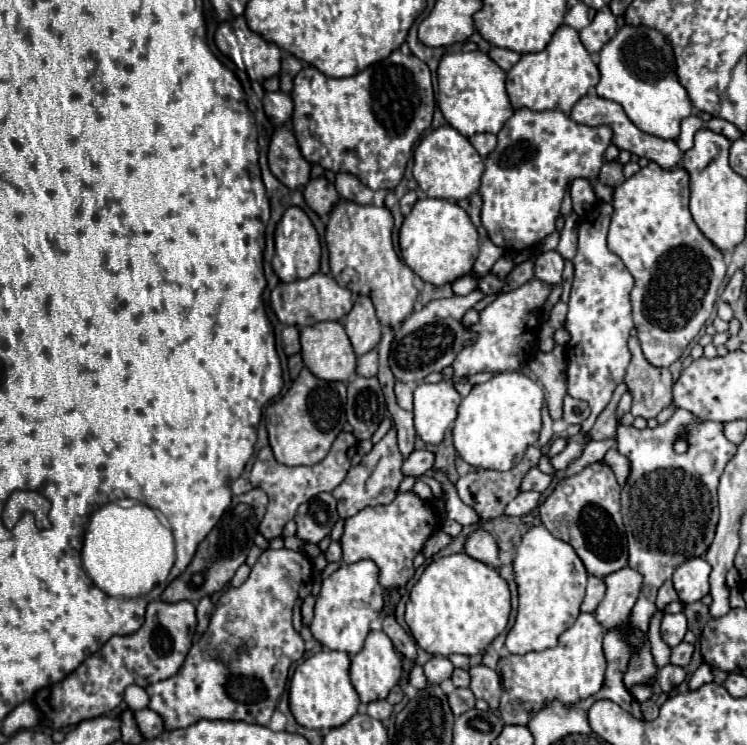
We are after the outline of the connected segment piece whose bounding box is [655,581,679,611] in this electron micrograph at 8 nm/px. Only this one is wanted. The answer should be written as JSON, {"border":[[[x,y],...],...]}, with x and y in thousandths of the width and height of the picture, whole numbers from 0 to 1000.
{"border":[[[890,780],[885,785],[885,791],[882,791],[882,799],[880,799],[877,811],[880,817],[888,820],[890,812],[898,809],[898,807],[909,807],[909,799],[906,799],[904,788],[898,788],[898,780]]]}

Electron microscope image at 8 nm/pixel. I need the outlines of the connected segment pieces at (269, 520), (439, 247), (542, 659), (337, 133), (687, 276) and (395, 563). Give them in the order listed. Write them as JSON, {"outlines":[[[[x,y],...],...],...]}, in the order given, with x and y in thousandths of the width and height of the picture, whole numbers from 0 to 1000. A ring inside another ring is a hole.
{"outlines":[[[[456,581],[443,605],[438,608],[438,613],[419,624],[419,627],[384,627],[384,624],[376,624],[368,619],[365,613],[365,605],[363,600],[352,600],[347,608],[344,608],[344,616],[339,621],[339,630],[336,630],[336,638],[333,638],[333,646],[339,654],[347,654],[357,662],[360,667],[360,678],[357,678],[357,689],[347,705],[347,715],[363,726],[368,721],[376,718],[379,707],[384,699],[390,699],[398,689],[398,681],[403,675],[408,675],[411,670],[422,667],[424,662],[443,662],[454,648],[459,648],[459,643],[465,640],[465,632],[470,627],[470,613],[478,608],[478,589],[473,587],[473,581]]],[[[572,264],[561,267],[542,291],[534,310],[534,337],[553,366],[569,380],[590,385],[631,366],[641,340],[641,315],[628,289],[609,270]]],[[[775,823],[767,842],[762,842],[748,863],[730,874],[711,874],[703,879],[679,879],[665,890],[665,903],[671,906],[673,925],[681,936],[671,936],[671,965],[684,973],[705,973],[708,962],[719,952],[730,949],[738,938],[748,938],[756,946],[783,938],[799,930],[807,919],[810,906],[810,879],[805,871],[810,844],[797,831],[794,823]]],[[[526,68],[515,82],[465,103],[435,103],[408,87],[390,122],[392,181],[403,208],[416,221],[427,219],[446,232],[475,235],[494,254],[529,254],[550,213],[564,179],[574,173],[582,146],[574,90],[556,74]]],[[[874,216],[821,256],[821,291],[813,323],[815,334],[837,353],[850,374],[850,385],[845,388],[847,434],[861,477],[877,493],[896,493],[933,452],[936,442],[954,420],[960,391],[973,361],[968,340],[938,318],[938,310],[922,286],[922,262],[922,232],[912,221],[888,227]]],[[[553,659],[531,662],[521,678],[483,683],[483,689],[462,697],[462,713],[456,721],[459,756],[478,756],[481,750],[497,750],[507,761],[507,785],[513,791],[537,791],[553,774],[553,750],[566,737],[572,723],[590,707],[588,691],[577,675],[561,670]]]]}

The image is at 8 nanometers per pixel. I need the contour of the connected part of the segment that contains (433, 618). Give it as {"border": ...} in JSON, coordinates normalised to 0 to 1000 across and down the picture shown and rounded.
{"border":[[[625,742],[582,750],[550,791],[542,836],[556,863],[582,882],[606,877],[639,879],[676,847],[684,823],[684,796],[671,772]]]}

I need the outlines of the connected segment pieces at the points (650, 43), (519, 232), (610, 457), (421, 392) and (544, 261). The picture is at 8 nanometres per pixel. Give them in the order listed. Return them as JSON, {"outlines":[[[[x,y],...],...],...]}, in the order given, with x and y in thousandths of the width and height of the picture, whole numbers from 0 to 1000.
{"outlines":[[[[837,34],[802,68],[799,90],[805,98],[799,128],[826,136],[839,157],[869,181],[904,187],[912,160],[928,152],[928,141],[904,101],[904,77],[898,71],[898,63],[877,39]]],[[[695,146],[665,179],[665,197],[649,213],[649,232],[644,238],[641,262],[647,264],[644,297],[655,313],[655,321],[668,329],[679,342],[708,337],[719,332],[732,315],[743,310],[743,291],[756,262],[762,243],[772,238],[799,240],[807,221],[807,205],[818,195],[815,170],[786,170],[772,168],[751,149],[727,149],[716,152],[708,146]]],[[[821,600],[821,603],[815,603],[815,605],[810,608],[810,616],[807,616],[807,619],[821,630],[826,646],[829,646],[831,651],[837,651],[837,646],[839,646],[839,640],[842,640],[842,619],[839,619],[839,613],[834,613],[834,611]]],[[[601,511],[561,514],[556,519],[556,579],[577,597],[593,592],[596,579],[612,560],[617,530]]],[[[746,337],[724,340],[716,350],[716,374],[732,380],[735,385],[746,385],[751,380],[754,366],[754,345]]]]}

